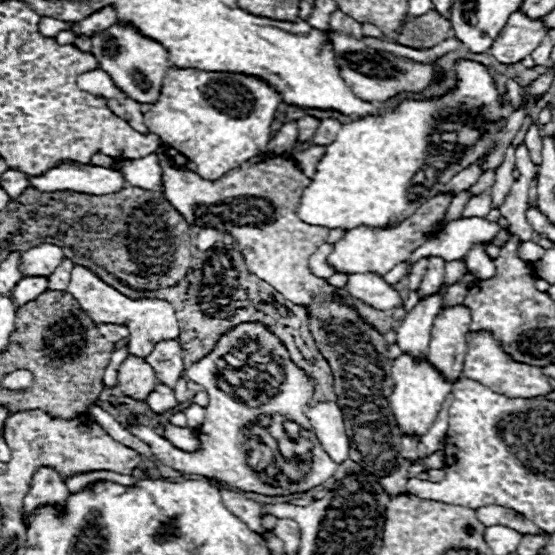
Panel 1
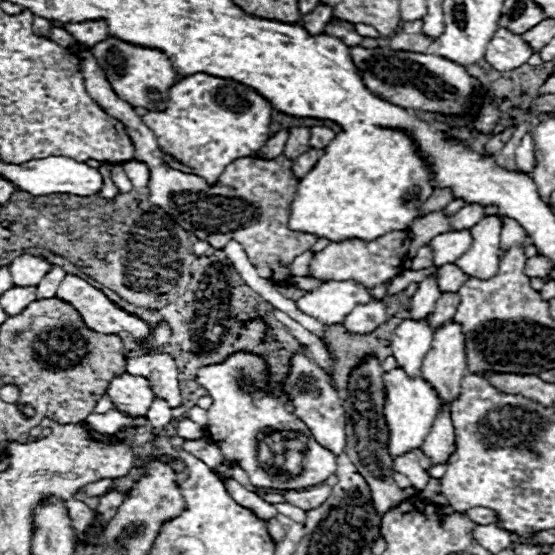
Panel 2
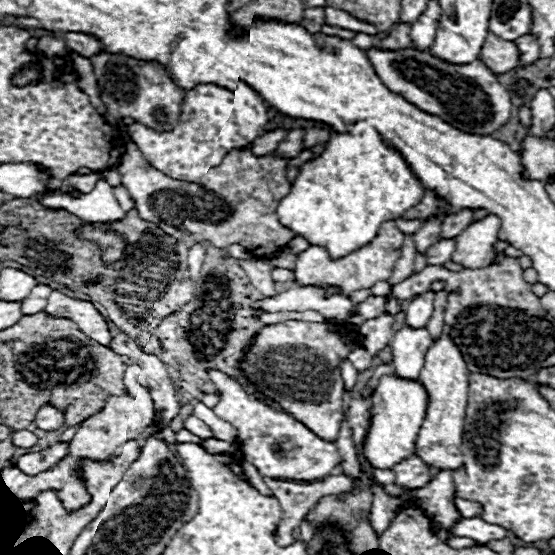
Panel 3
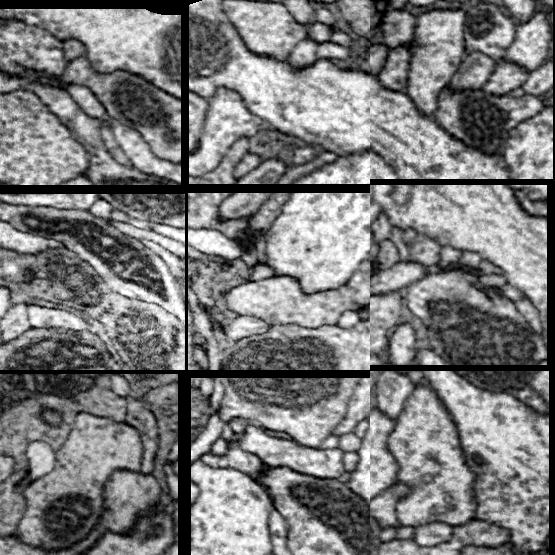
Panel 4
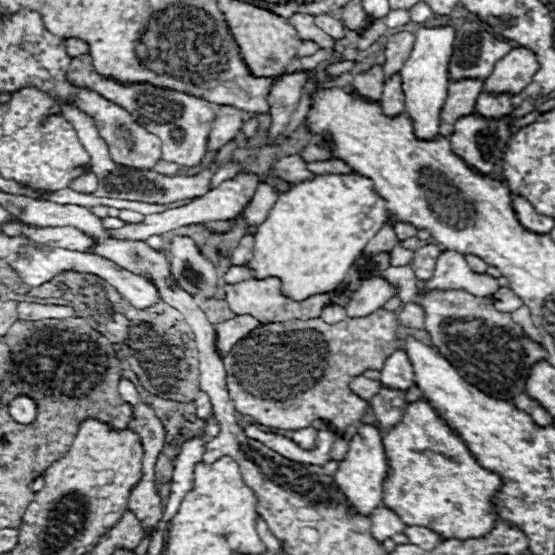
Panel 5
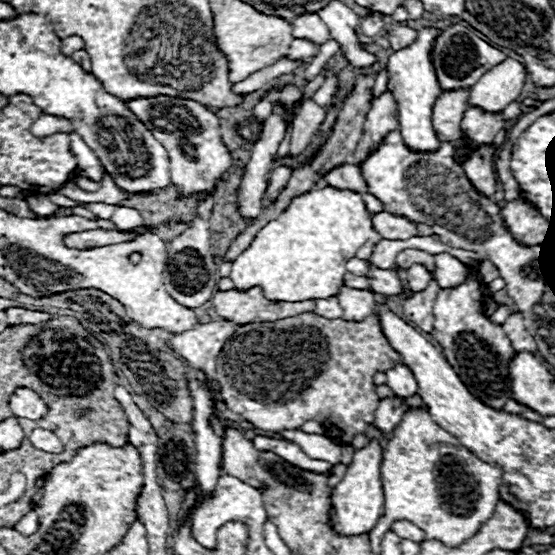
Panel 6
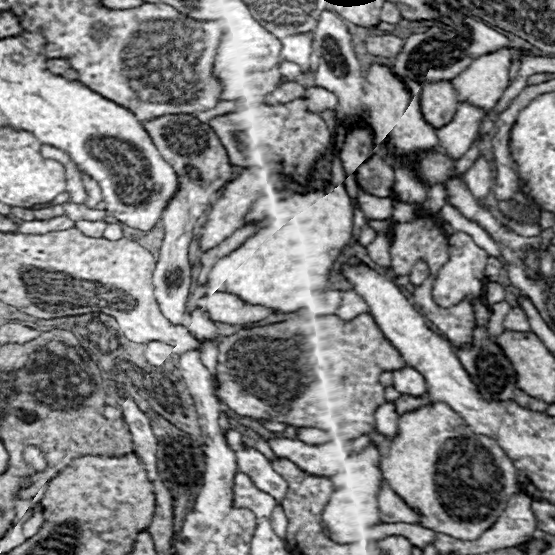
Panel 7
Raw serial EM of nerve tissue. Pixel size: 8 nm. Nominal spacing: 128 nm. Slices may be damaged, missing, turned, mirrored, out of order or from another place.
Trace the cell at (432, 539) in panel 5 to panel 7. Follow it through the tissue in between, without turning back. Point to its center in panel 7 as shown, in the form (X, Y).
(394, 510)

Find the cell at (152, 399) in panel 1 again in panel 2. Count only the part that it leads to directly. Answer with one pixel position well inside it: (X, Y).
(160, 414)

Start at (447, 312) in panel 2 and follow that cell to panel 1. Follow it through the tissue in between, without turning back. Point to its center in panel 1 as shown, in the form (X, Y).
(455, 295)

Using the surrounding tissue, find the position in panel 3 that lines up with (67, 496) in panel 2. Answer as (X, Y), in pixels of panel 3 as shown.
(65, 503)

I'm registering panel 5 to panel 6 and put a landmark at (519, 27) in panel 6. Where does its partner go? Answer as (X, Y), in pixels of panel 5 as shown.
(519, 25)

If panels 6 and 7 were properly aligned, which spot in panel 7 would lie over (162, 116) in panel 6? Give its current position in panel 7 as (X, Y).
(163, 129)

